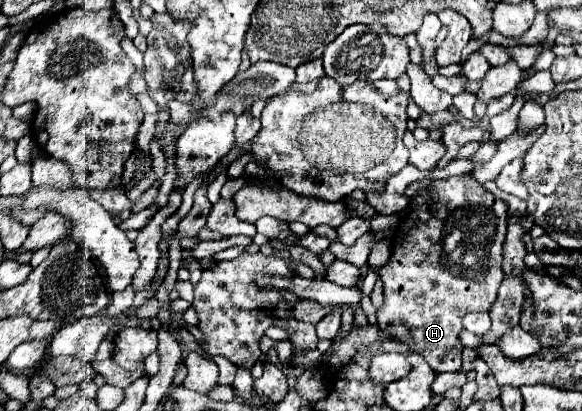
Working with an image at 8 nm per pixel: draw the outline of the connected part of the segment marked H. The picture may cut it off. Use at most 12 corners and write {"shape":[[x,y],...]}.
{"shape":[[418,190],[380,268],[378,326],[436,373],[498,296],[508,204]]}

